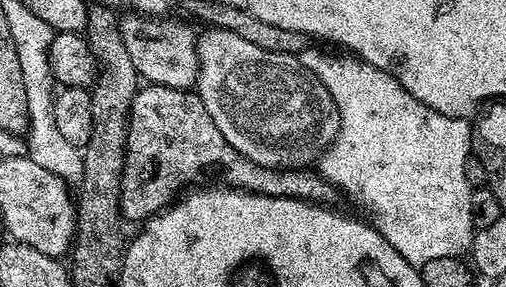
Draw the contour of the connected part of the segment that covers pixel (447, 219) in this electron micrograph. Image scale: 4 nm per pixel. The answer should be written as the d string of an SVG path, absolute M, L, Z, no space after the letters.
M306 49L300 61L331 93L341 118L337 141L331 144L319 160L319 174L337 188L350 195L373 214L377 232L412 267L420 269L427 261L439 257L461 257L472 248L473 218L471 217L471 193L465 166L473 151L473 127L469 119L447 117L427 105L423 105L395 77L386 71L375 69L356 57L336 59L321 51Z

